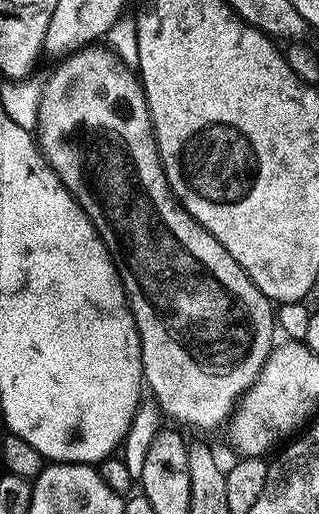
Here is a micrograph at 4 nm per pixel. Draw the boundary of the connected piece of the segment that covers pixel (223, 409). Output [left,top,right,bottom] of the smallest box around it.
[37,48,277,430]

